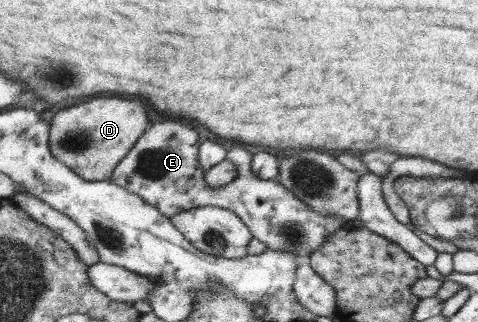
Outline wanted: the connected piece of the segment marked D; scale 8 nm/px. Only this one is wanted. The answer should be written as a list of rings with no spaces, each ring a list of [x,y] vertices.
[[[92,98],[80,106],[52,111],[49,149],[52,156],[88,181],[110,180],[116,165],[128,154],[148,128],[148,116],[138,100]]]

